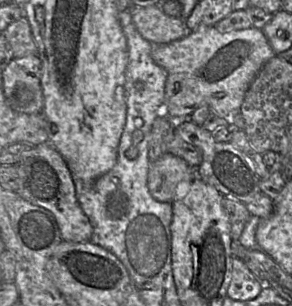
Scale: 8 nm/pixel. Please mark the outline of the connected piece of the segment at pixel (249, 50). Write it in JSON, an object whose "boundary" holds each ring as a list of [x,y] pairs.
{"boundary":[[[202,26],[187,31],[181,39],[154,46],[153,61],[167,71],[164,109],[159,116],[171,118],[175,129],[176,122],[206,105],[231,124],[258,72],[275,55],[262,29],[254,27],[221,32],[214,26]]]}

